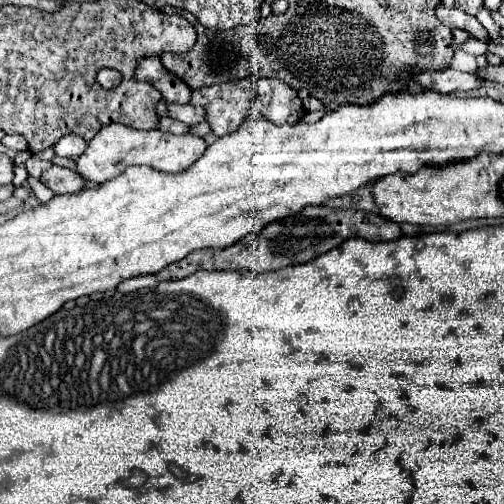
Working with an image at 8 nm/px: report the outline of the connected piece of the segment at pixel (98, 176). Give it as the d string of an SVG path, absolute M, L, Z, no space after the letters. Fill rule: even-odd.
M107 125L103 127L87 145L85 153L79 157L77 167L85 181L89 183L105 183L125 171L129 165L149 165L157 171L165 173L181 173L183 169L191 167L203 153L207 145L201 137L195 135L171 135L165 131L137 131L127 125Z

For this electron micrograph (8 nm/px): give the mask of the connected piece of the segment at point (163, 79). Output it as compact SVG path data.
M143 57L137 61L135 79L151 83L167 103L189 103L191 89L171 75L159 57Z

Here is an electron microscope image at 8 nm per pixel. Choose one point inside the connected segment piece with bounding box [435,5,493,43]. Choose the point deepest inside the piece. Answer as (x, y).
(453, 17)

